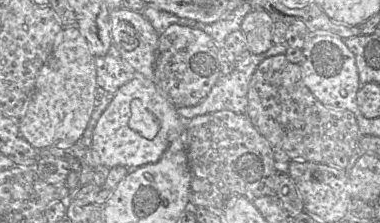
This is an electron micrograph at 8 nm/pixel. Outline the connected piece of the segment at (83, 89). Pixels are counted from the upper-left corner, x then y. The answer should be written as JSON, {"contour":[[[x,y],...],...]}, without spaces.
{"contour":[[[63,27],[56,36],[53,50],[40,69],[33,94],[26,106],[23,117],[18,121],[20,136],[35,149],[51,146],[71,146],[81,138],[95,107],[94,93],[96,67],[88,42],[76,27]]]}

